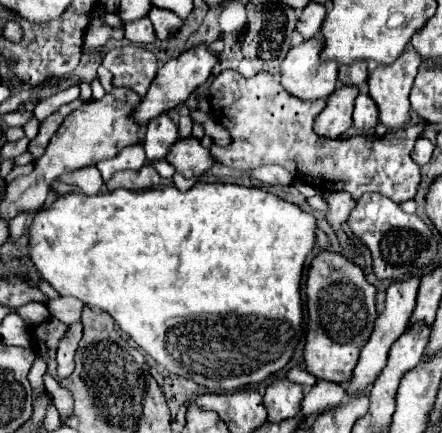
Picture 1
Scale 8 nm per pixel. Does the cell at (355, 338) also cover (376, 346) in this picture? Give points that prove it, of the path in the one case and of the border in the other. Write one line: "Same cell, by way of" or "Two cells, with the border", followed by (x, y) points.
Two cells, with the border (346, 384), (353, 378), (354, 368), (358, 363), (362, 348), (364, 348), (374, 331), (374, 324), (378, 314)

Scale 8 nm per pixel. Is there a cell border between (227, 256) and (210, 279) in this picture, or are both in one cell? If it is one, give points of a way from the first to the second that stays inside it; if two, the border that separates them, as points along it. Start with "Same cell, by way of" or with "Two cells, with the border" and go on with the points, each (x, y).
Same cell, by way of (223, 270)

